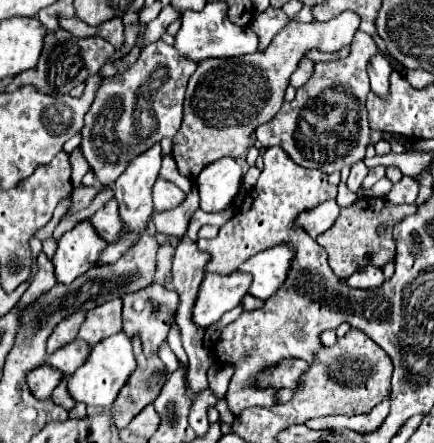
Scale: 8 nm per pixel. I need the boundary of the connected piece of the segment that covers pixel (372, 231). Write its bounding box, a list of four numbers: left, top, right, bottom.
[316,198,416,280]

